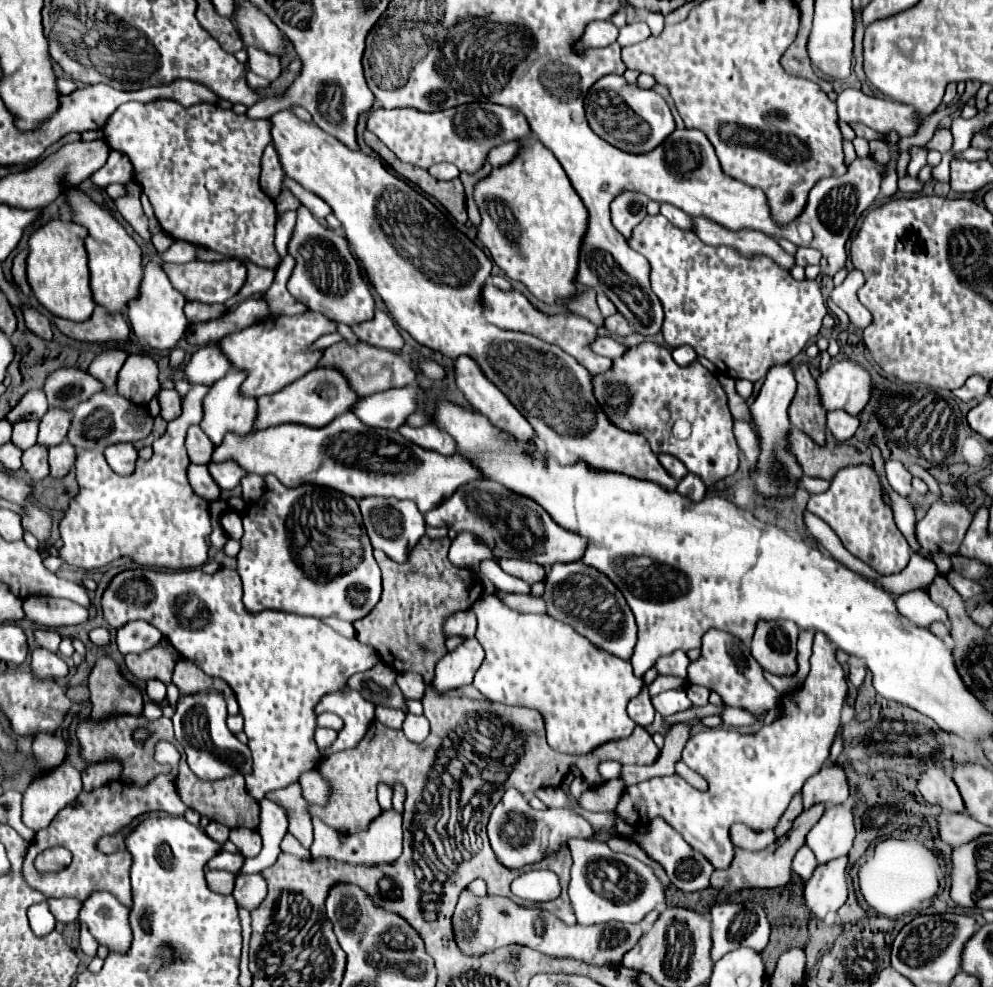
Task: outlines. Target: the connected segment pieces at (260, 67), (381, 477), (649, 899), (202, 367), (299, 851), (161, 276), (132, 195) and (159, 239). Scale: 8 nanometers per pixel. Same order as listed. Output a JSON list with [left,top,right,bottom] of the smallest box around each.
[[247,47,283,81],[213,413,483,513],[569,839,665,925],[181,345,231,387],[281,833,305,857],[127,261,189,349],[115,183,151,241],[153,231,173,253]]

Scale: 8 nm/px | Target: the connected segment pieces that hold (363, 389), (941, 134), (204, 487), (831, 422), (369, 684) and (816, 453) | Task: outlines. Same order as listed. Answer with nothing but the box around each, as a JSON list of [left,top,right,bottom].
[[319,341,417,397],[925,127,953,153],[187,465,219,501],[827,411,859,441],[347,663,407,713],[787,427,871,481]]

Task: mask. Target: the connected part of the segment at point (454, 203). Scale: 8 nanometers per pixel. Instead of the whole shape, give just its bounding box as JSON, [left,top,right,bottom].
[363,131,467,223]

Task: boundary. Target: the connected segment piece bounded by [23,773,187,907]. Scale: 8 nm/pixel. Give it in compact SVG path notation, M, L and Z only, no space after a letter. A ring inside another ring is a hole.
M159 775L155 777L145 789L137 789L133 785L125 785L121 781L111 781L99 789L93 791L81 791L73 807L66 806L53 819L50 825L41 829L37 837L31 841L25 861L23 861L23 875L25 881L41 891L45 897L77 897L85 899L87 893L93 891L109 891L113 893L125 907L131 907L131 885L129 885L129 867L131 867L131 855L127 851L123 853L111 853L105 855L97 849L97 841L103 835L113 835L121 827L129 825L137 815L149 813L149 811L165 811L169 815L183 815L187 807L179 799L173 783L175 775ZM61 845L67 847L73 853L73 861L69 867L57 873L39 873L33 867L33 859L47 847Z

